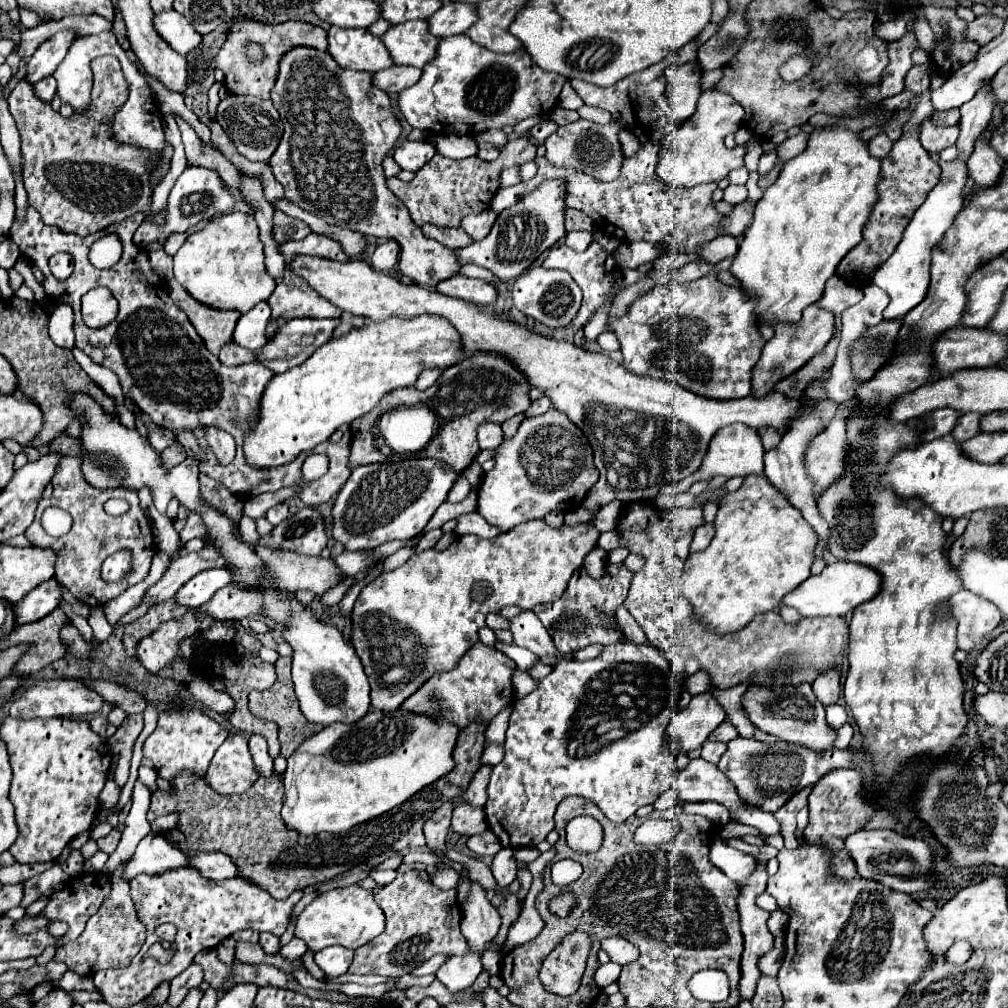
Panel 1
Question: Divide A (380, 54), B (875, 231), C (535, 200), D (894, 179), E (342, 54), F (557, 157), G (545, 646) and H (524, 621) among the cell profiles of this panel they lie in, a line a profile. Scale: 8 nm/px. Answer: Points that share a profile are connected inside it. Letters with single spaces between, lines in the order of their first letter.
A E
B D
C
F
G H

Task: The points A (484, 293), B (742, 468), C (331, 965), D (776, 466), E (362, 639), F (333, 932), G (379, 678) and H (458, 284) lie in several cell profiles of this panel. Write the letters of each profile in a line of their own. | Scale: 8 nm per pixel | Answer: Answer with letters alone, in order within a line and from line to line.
A H
B
C
D
E G
F

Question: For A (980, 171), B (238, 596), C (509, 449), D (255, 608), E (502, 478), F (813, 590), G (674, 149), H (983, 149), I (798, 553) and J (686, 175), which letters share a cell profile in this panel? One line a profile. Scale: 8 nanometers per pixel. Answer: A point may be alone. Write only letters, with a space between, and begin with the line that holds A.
A H
B D
C E
F
G J
I

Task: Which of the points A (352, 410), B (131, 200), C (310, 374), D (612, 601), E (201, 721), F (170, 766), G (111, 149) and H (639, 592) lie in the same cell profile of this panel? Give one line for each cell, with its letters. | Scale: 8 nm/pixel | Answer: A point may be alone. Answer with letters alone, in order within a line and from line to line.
A C
B G
D
E F
H

